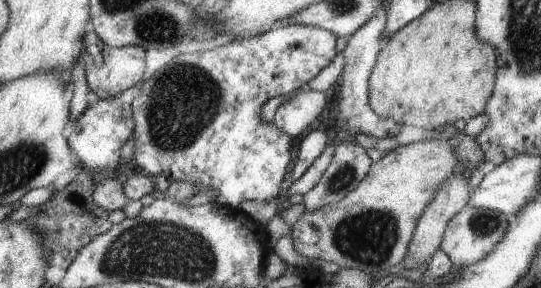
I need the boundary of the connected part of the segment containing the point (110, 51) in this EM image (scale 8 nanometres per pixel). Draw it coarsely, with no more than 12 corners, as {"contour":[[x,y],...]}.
{"contour":[[87,29],[87,86],[99,99],[139,87],[143,46],[112,47]]}

